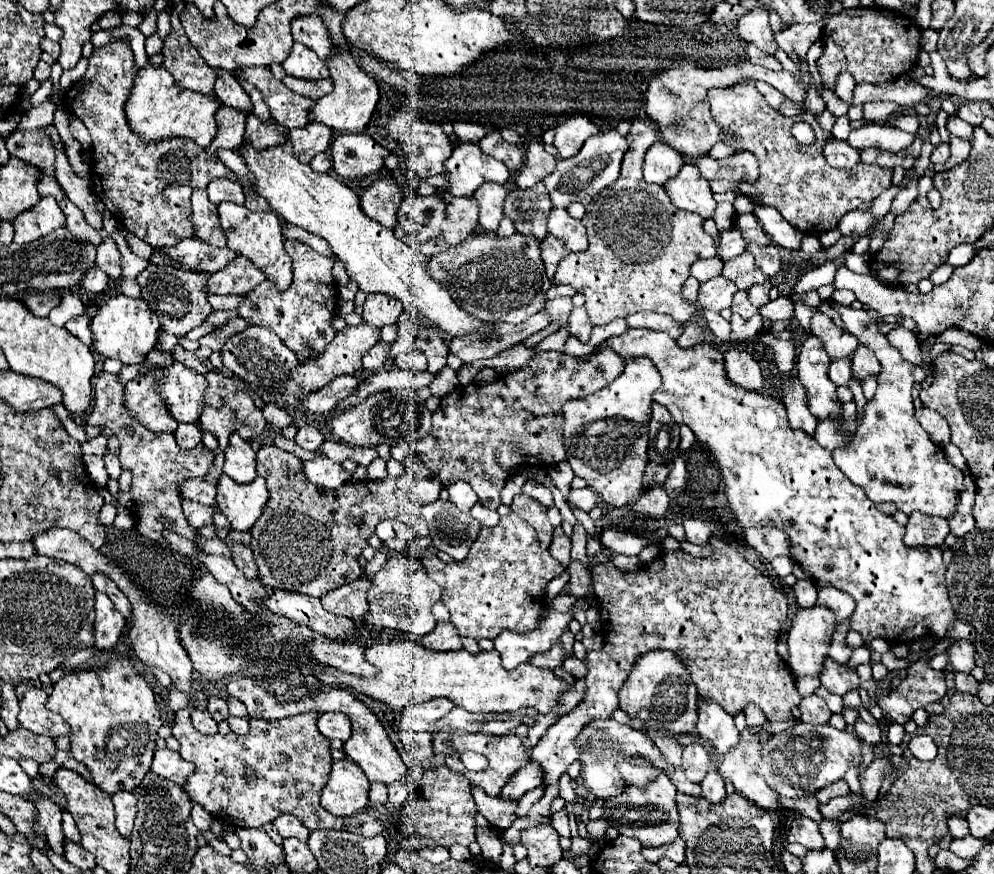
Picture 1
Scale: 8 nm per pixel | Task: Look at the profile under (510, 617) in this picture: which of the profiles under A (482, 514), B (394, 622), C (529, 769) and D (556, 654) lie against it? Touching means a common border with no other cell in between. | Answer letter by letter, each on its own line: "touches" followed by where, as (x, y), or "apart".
A: touches (493, 525)
B: touches (430, 577)
C: apart
D: apart

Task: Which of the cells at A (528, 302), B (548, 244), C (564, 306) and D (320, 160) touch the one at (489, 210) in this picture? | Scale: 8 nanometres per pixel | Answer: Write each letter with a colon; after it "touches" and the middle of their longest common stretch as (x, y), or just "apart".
A: touches (486, 230)
B: apart
C: apart
D: apart

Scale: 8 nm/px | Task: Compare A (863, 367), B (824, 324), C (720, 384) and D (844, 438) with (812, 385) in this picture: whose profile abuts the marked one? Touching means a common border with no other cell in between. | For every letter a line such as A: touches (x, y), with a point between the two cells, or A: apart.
A: apart
B: touches (822, 346)
C: apart
D: touches (827, 418)

